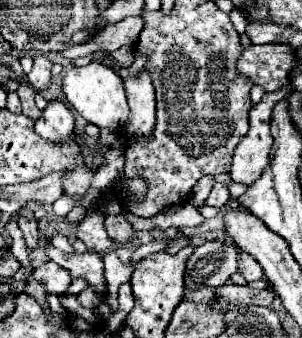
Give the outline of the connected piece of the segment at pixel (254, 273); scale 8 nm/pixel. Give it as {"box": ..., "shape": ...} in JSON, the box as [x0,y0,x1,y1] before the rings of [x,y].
{"box":[238,252,264,282],"shape":[[[246,252],[240,254],[240,266],[238,266],[238,272],[248,280],[248,282],[254,282],[254,280],[260,280],[264,276],[264,272],[260,270],[260,264],[256,260],[252,260]]]}

